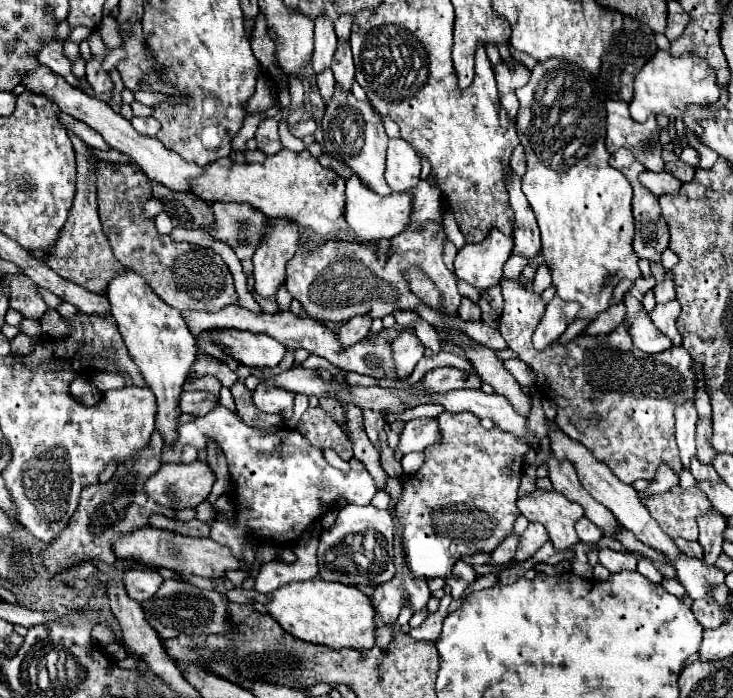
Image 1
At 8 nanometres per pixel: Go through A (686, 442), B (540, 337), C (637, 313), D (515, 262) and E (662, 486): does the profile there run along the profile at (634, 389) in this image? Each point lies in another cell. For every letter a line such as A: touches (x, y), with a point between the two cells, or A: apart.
A: touches (675, 431)
B: touches (534, 332)
C: touches (641, 349)
D: touches (509, 279)
E: touches (668, 467)

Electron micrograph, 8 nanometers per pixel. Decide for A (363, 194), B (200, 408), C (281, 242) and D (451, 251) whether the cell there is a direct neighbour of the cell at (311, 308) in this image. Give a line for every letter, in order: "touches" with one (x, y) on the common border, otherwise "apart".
A: touches (334, 239)
B: apart
C: touches (286, 265)
D: touches (443, 259)

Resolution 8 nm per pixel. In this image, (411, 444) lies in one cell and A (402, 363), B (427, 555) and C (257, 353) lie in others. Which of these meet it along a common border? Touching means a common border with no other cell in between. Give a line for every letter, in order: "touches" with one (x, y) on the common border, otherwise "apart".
A: apart
B: touches (438, 433)
C: apart

